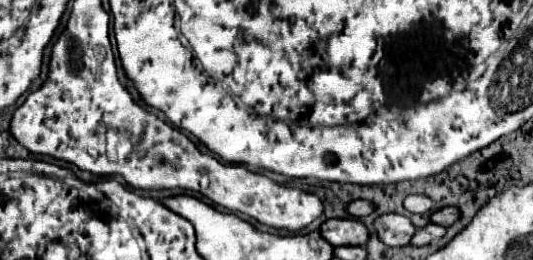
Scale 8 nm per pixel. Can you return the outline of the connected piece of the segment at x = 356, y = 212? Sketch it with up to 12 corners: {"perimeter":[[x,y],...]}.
{"perimeter":[[351,201],[345,209],[351,217],[373,211],[369,201]]}

